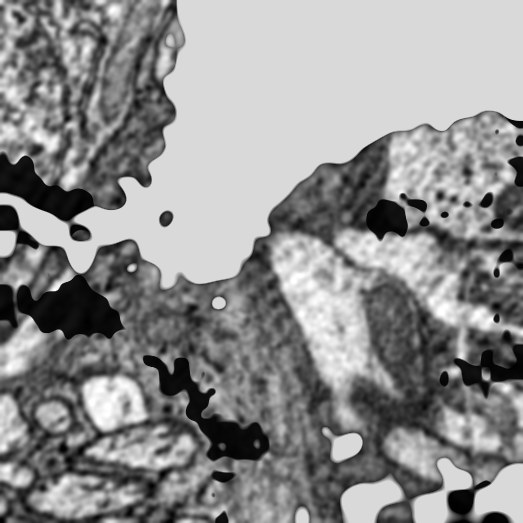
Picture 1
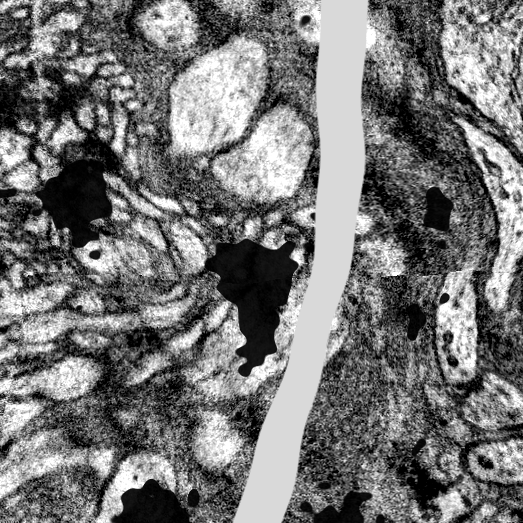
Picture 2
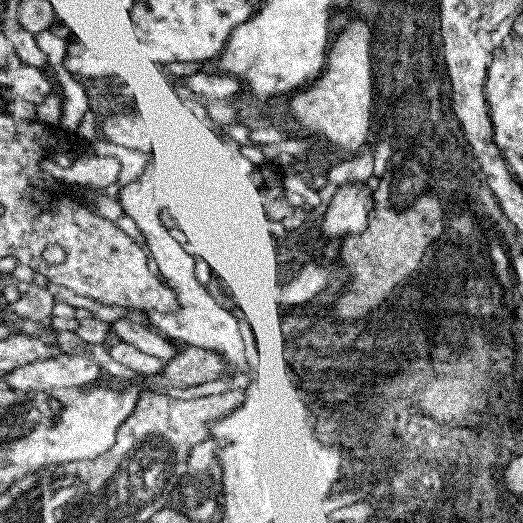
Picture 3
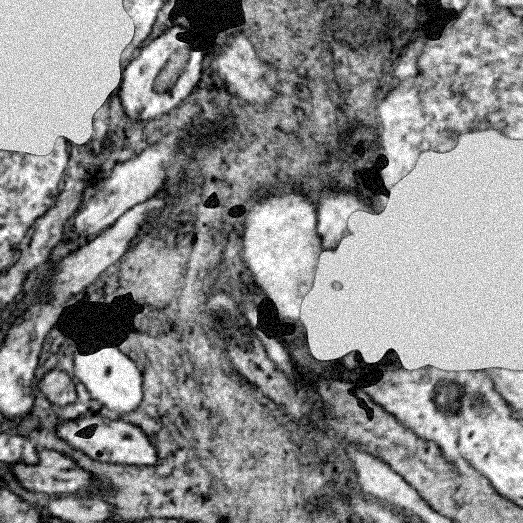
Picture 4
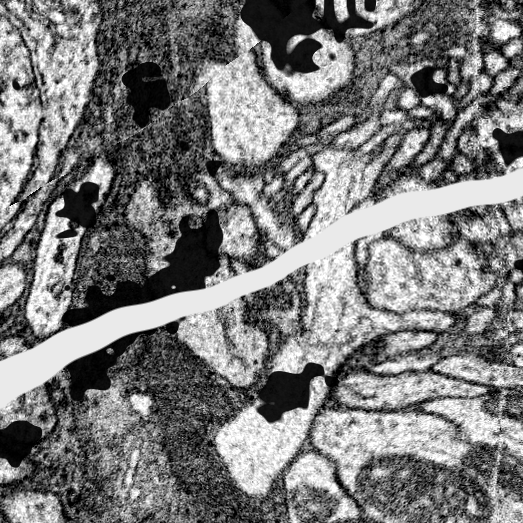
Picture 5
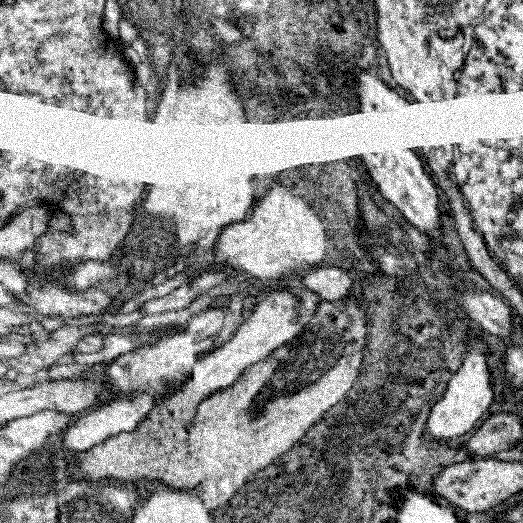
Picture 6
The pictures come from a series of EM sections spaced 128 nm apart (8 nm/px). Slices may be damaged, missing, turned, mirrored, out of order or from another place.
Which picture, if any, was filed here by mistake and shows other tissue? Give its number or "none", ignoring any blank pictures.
none

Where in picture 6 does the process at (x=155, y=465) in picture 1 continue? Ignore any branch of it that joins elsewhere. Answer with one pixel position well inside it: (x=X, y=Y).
(x=474, y=486)

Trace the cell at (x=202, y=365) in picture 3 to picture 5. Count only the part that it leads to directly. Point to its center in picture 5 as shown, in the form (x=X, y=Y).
(x=396, y=392)

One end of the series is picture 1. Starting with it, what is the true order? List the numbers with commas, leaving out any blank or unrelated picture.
1, 4, 6, 2, 5, 3

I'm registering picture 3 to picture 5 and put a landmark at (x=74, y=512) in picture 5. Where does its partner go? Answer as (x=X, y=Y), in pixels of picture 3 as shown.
(x=482, y=490)

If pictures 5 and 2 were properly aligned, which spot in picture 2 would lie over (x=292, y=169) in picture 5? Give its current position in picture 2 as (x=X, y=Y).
(x=223, y=197)

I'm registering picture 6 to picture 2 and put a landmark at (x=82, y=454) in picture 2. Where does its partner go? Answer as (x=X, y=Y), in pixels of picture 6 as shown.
(x=131, y=475)

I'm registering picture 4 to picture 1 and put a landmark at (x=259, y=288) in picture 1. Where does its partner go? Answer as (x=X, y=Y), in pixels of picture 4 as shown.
(x=243, y=297)

